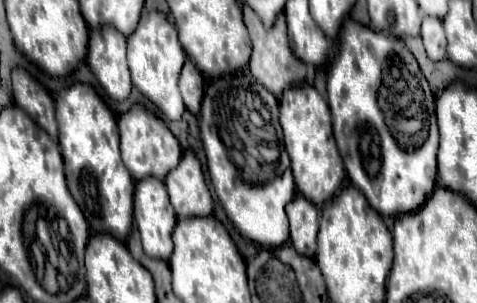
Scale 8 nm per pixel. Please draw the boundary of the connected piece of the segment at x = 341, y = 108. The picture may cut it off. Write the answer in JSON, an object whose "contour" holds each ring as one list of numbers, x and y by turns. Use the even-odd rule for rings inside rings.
{"contour":[[347,19,335,59,331,61,329,75,327,75,327,95,329,95,329,109,333,117,333,137,337,141,337,147,343,155,345,169,349,175,349,181,355,189,359,189,369,205,385,217,397,217,403,213,417,211,423,201,433,193,435,181,437,181,437,151,439,146,438,130,433,135,429,133,423,147,407,153,395,145,395,139,391,137,385,121,383,111,379,109,375,101,375,93,379,89,379,77,381,77,381,61,387,61,387,57,396,55,403,65,413,67,413,71,419,71,419,65,403,41,387,33,371,31,353,19]]}

